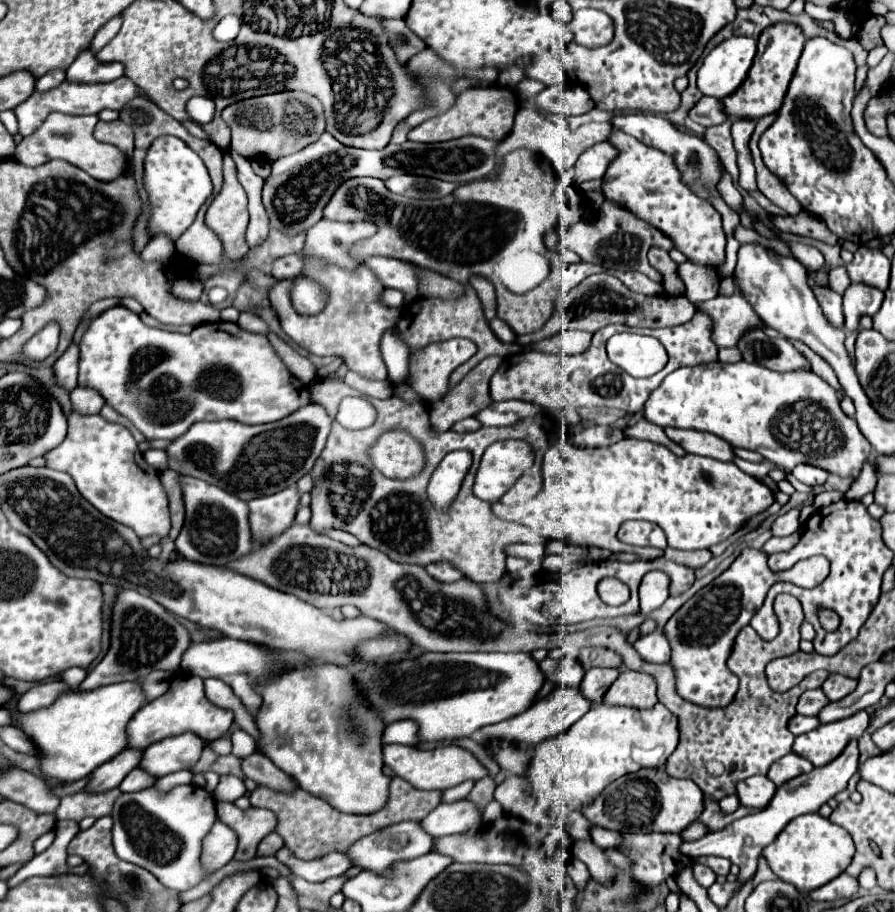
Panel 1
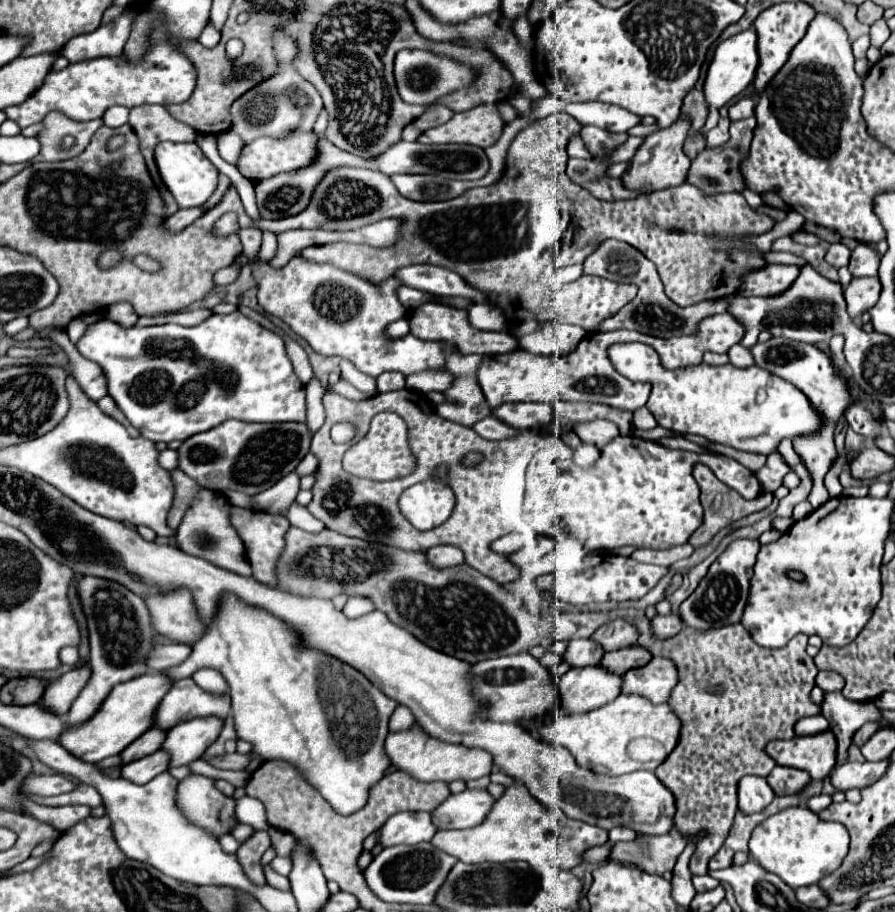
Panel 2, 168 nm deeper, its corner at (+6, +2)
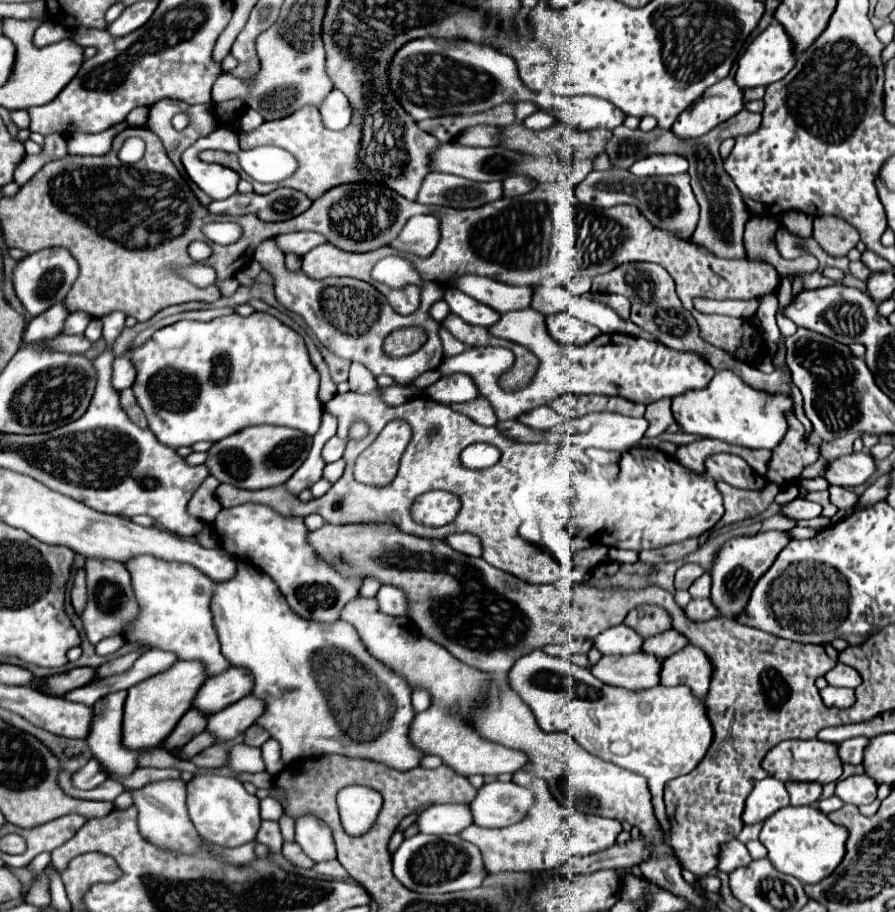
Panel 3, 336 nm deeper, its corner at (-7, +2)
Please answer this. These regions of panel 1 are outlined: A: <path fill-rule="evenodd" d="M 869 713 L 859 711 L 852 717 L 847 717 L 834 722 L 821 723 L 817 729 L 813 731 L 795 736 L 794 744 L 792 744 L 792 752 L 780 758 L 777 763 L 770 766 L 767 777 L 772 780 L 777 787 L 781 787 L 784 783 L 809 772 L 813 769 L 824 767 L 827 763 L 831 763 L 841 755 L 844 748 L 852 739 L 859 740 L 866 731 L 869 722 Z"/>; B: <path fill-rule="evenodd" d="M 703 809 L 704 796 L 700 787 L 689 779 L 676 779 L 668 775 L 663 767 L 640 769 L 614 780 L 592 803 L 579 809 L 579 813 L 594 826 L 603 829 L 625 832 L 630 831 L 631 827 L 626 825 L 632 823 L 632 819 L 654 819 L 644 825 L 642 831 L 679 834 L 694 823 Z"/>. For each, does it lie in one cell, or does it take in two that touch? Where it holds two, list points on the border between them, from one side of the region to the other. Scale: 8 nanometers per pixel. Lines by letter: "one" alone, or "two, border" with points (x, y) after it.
A: two, border (792, 752), (799, 754), (815, 767)
B: one

